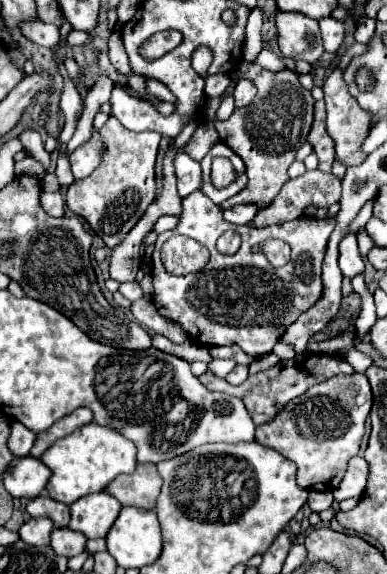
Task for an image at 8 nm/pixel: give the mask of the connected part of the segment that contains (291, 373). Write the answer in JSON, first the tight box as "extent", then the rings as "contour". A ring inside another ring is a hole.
{"extent":[200,352,354,426],"contour":[[[306,352],[306,354],[296,354],[290,360],[282,360],[276,366],[272,366],[268,370],[262,370],[260,374],[250,375],[240,386],[232,386],[226,380],[216,378],[212,372],[204,372],[200,376],[200,382],[206,388],[210,388],[210,390],[218,390],[218,392],[232,394],[232,396],[240,398],[250,413],[252,420],[254,420],[254,424],[260,426],[260,424],[266,424],[266,422],[274,420],[274,416],[292,398],[302,396],[310,386],[314,386],[318,382],[324,382],[324,380],[328,380],[328,378],[340,374],[340,372],[342,374],[354,374],[354,368],[342,356],[338,356],[338,354],[312,354],[312,352]],[[248,390],[254,390],[254,396],[250,396]],[[272,402],[276,402],[276,404],[272,404]]]}

